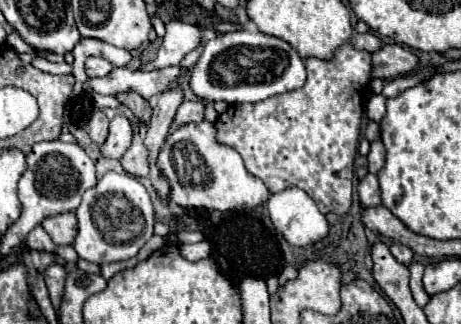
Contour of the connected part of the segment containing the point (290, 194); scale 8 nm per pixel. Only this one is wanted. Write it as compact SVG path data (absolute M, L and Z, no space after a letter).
M286 187L284 191L270 193L266 209L274 227L290 245L312 245L328 233L326 217L320 213L312 197L300 187Z

